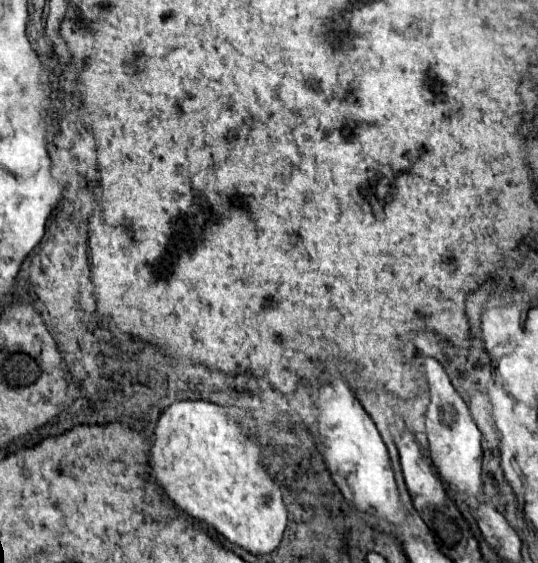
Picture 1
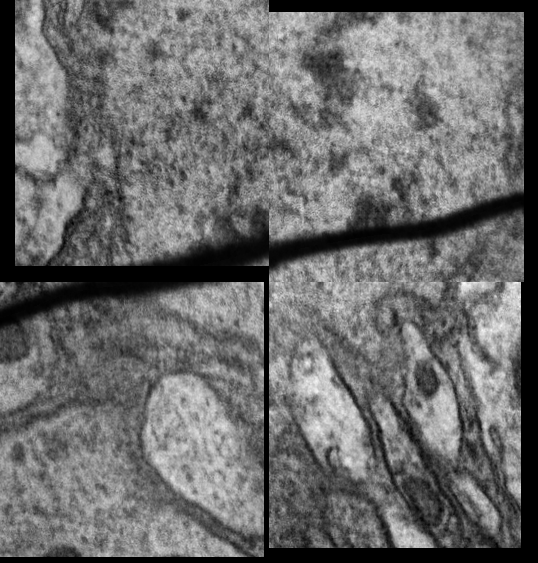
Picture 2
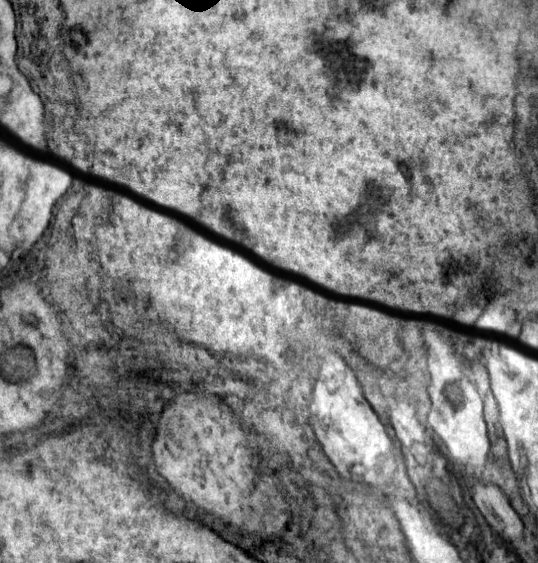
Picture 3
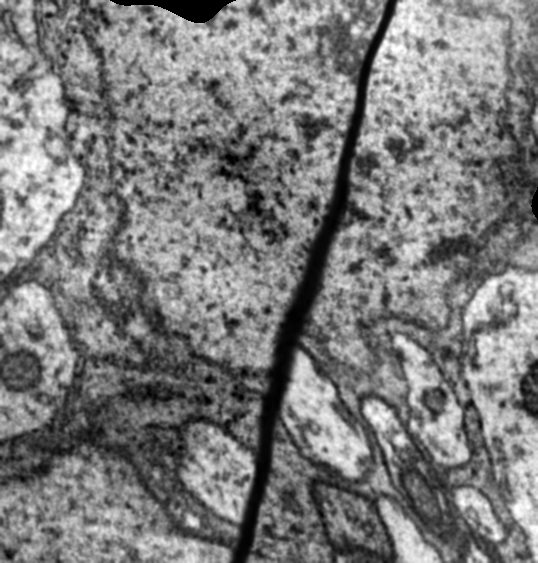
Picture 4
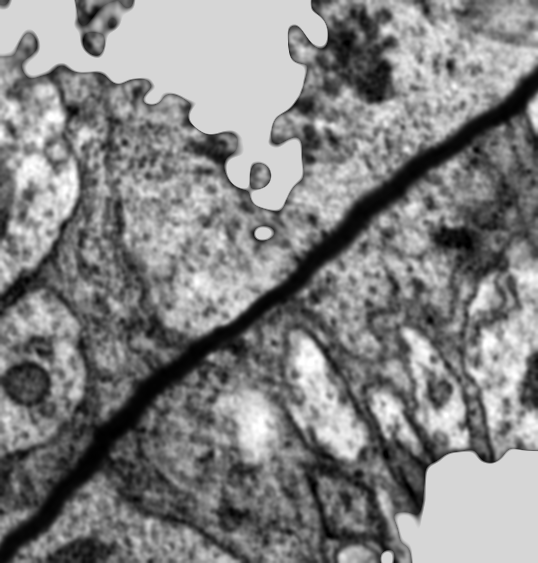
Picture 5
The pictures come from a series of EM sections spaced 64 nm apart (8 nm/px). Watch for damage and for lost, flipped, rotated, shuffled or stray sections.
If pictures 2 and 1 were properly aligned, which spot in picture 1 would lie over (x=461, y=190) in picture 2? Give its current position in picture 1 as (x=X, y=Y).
(x=471, y=157)

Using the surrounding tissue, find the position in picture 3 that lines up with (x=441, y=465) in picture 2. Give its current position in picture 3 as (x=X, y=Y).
(x=466, y=478)

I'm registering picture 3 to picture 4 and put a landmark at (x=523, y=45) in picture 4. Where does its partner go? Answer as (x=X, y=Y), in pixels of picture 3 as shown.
(x=531, y=59)

